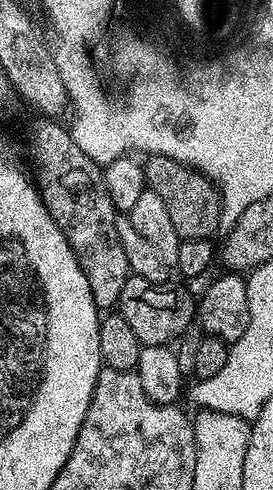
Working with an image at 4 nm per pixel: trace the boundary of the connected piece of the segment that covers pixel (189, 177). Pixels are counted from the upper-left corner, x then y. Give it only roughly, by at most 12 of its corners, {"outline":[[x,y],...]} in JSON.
{"outline":[[151,155],[160,194],[179,241],[219,231],[222,195],[203,172]]}

